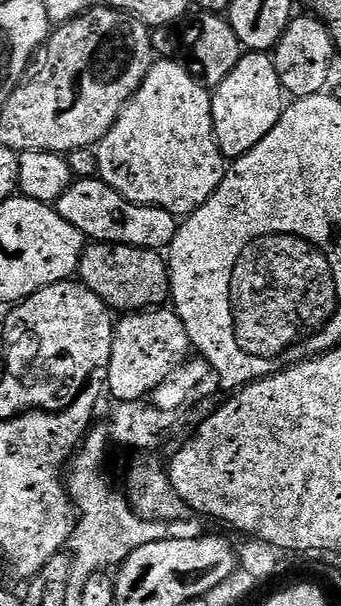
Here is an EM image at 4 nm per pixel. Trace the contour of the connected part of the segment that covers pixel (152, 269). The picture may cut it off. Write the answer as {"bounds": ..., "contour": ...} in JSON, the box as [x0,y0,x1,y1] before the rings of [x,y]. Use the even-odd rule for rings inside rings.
{"bounds":[76,242,171,313],"contour":[[[87,242],[82,248],[76,275],[114,313],[158,309],[171,298],[167,256],[162,251],[153,251],[147,247]]]}

